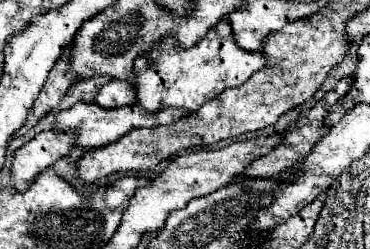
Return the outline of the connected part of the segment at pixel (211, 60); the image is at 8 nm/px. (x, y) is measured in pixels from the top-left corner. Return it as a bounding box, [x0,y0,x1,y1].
[133,18,265,114]

